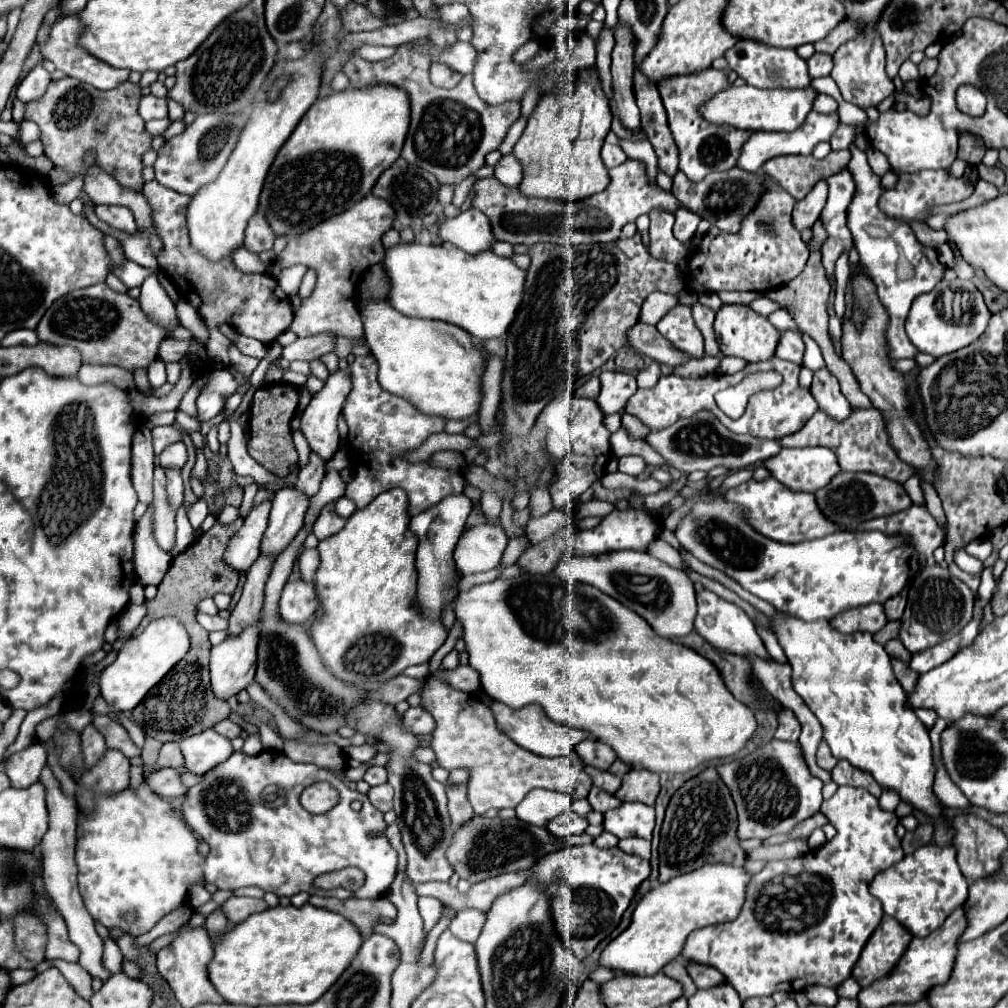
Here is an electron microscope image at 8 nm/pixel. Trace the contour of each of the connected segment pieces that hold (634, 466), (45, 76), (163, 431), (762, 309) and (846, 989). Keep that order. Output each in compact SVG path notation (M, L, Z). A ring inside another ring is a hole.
M627 455L627 457L621 457L619 459L619 471L627 473L627 475L643 475L647 469L647 463L643 457L637 457L637 455Z
M37 65L23 81L21 85L17 87L17 97L23 101L23 103L29 103L29 101L35 101L39 99L47 85L51 83L51 75L43 69L43 65Z
M167 425L167 427L155 427L151 433L153 433L155 455L159 455L167 445L181 441L181 435L179 435L177 429L173 429L173 425Z
M759 297L759 299L755 299L755 301L751 303L751 307L753 307L757 313L761 313L761 315L769 315L769 313L773 313L773 311L779 309L779 303L775 303L775 301L769 299L769 297Z
M852 977L846 979L839 987L837 987L838 996L845 998L856 998L861 990L858 982Z

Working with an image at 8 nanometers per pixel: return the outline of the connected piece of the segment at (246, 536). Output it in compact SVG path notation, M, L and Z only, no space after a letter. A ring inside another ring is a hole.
M259 503L247 517L243 527L231 537L225 553L223 553L223 561L239 571L239 573L247 573L249 567L257 561L259 557L259 543L263 539L263 533L267 529L267 519L269 519L269 511L271 511L271 503Z

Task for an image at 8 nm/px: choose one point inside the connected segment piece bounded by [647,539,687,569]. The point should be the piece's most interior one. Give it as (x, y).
(660, 549)

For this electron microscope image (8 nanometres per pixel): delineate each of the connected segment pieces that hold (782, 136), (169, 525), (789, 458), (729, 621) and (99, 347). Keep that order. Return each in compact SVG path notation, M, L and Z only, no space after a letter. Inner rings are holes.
M815 111L809 113L807 121L795 129L793 133L753 133L751 139L741 147L741 153L739 153L739 159L737 159L737 167L743 169L743 171L757 171L765 161L769 161L771 157L777 157L777 155L811 155L813 147L819 143L819 141L829 141L833 131L837 129L837 113L833 115L819 115Z
M155 467L155 495L153 495L153 535L163 551L171 551L175 545L175 511L167 503L165 473Z
M827 447L781 449L779 457L767 461L767 469L791 491L815 493L839 471L835 453Z
M703 589L697 593L697 617L695 617L695 629L697 633L707 639L711 645L715 645L717 649L735 653L735 655L749 655L755 653L759 657L769 657L765 651L765 645L753 625L753 621L747 617L747 613L737 607L735 603L729 603L725 599L721 599L719 595L715 595L709 589Z
M97 283L61 297L43 315L37 325L39 339L51 345L75 347L83 363L89 365L119 365L127 371L147 369L157 359L159 345L167 337L167 329L153 323L141 309L139 301L127 293L111 291L107 283Z

